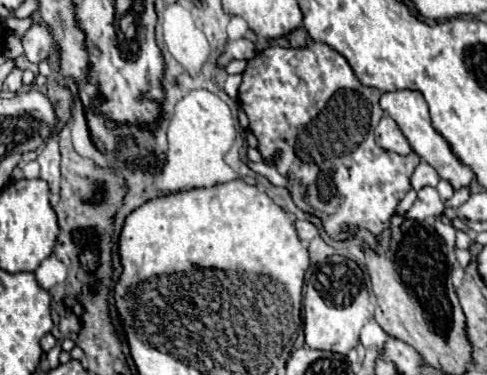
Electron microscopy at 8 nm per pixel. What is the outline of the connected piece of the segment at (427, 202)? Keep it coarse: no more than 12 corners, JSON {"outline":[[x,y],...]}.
{"outline":[[421,188],[405,218],[439,218],[445,206],[435,188]]}

